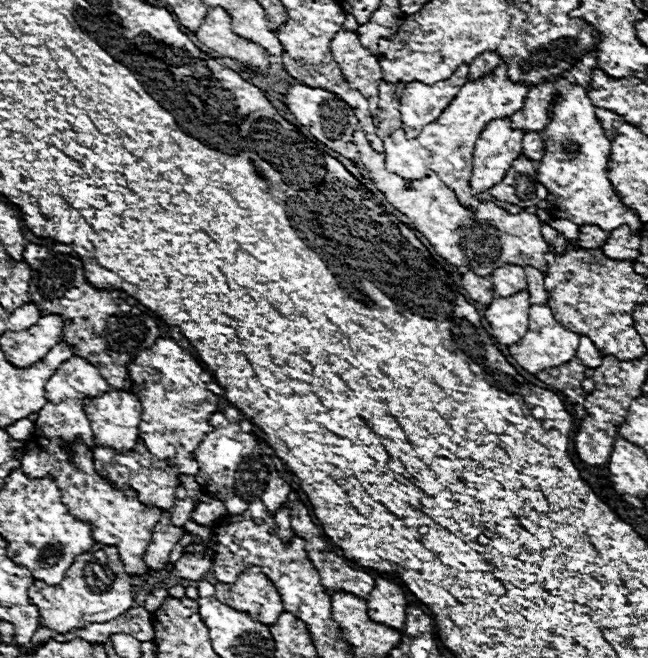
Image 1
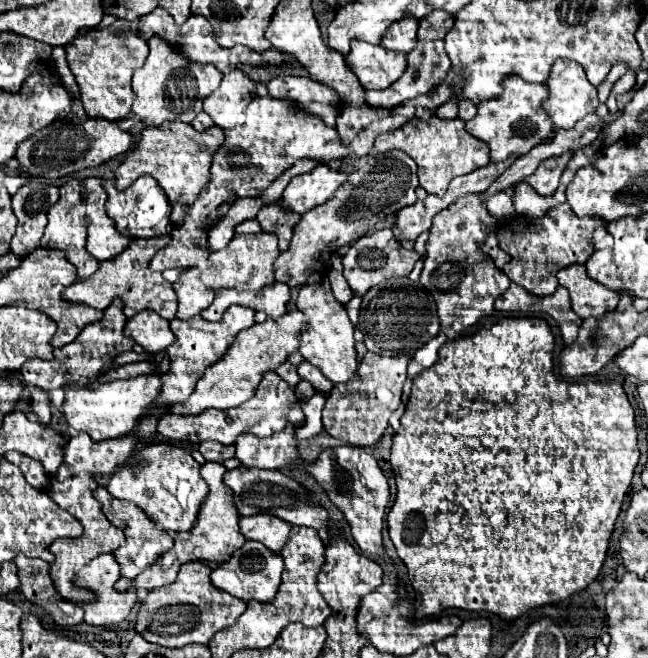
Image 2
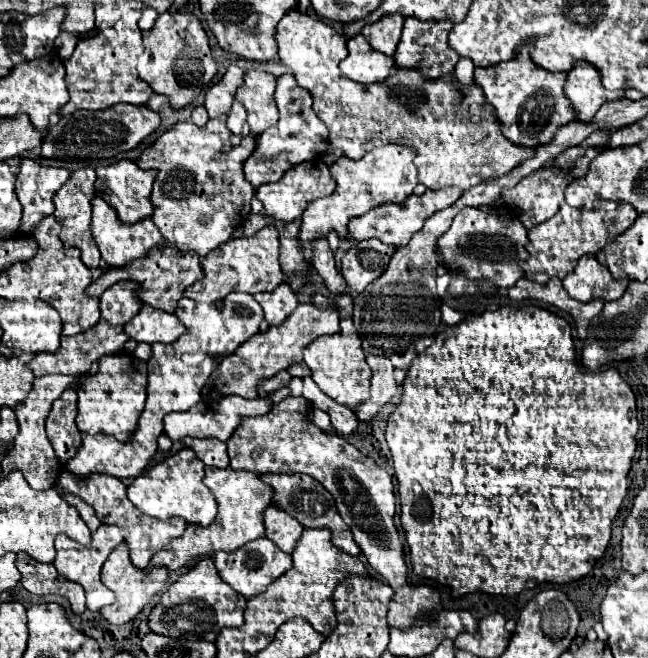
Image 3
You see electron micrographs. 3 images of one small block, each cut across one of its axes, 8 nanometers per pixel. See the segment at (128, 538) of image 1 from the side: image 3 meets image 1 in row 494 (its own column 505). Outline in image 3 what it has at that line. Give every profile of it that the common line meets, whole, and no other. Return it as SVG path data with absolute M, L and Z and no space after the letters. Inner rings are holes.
M524 46L522 52L510 62L500 62L490 68L476 68L474 80L482 88L486 102L494 108L498 122L502 124L502 134L518 146L536 148L538 144L546 144L552 140L556 130L562 124L574 120L572 106L564 96L564 74L560 72L544 72L544 68L536 68L530 60L530 48Z

